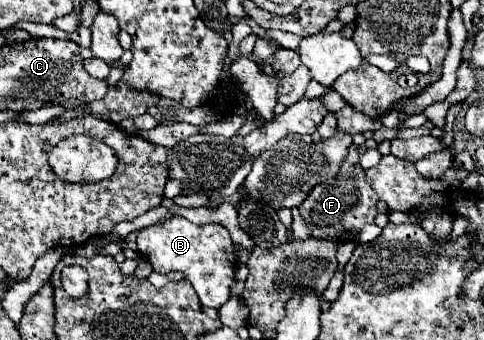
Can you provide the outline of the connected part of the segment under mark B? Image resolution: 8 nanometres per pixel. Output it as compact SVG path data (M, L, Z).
M172 215L170 219L158 221L138 231L138 251L152 263L154 271L158 273L182 271L186 279L192 283L204 307L220 309L228 301L238 261L228 229L224 225L220 223L194 225L180 215Z

